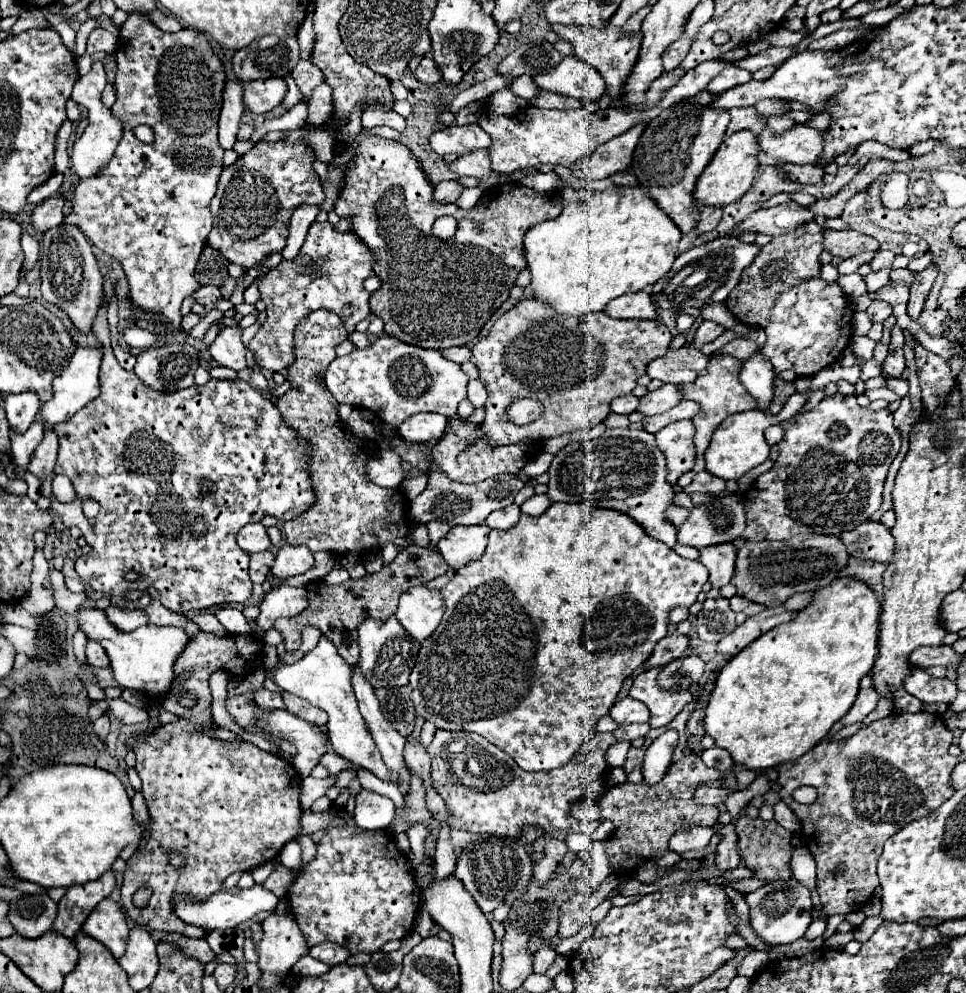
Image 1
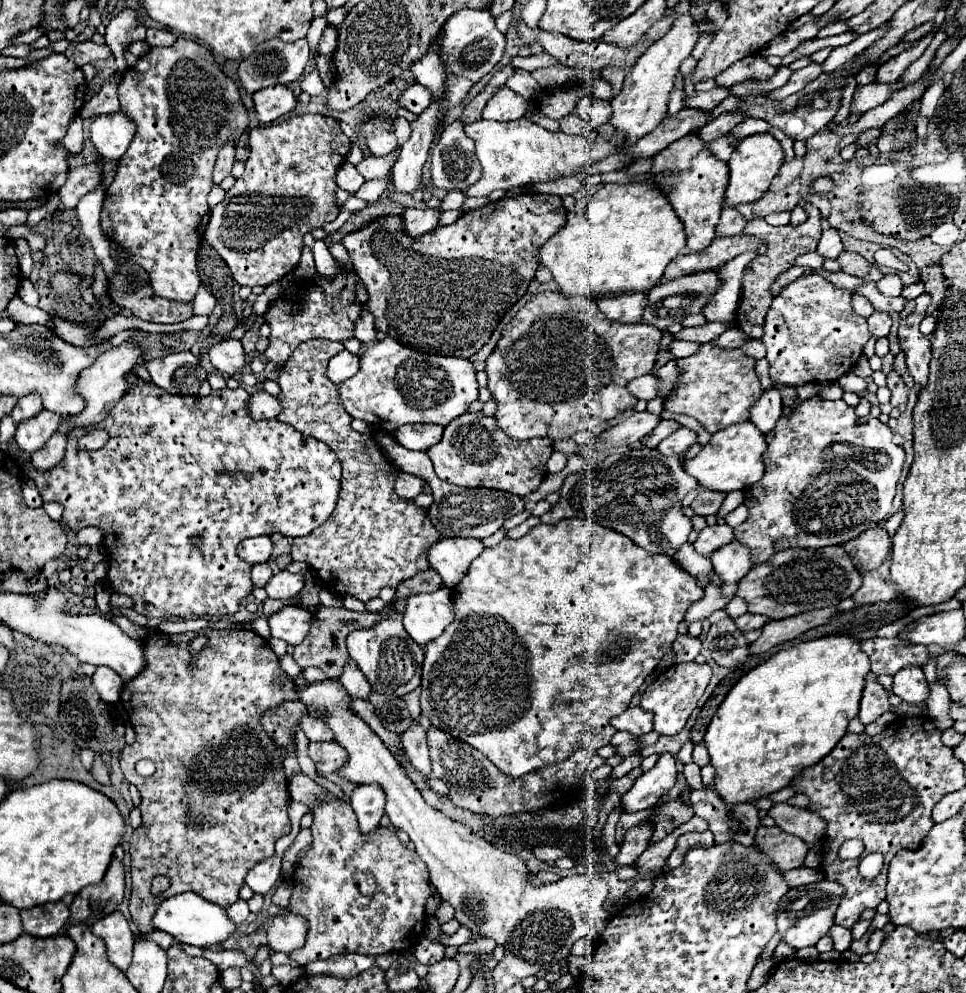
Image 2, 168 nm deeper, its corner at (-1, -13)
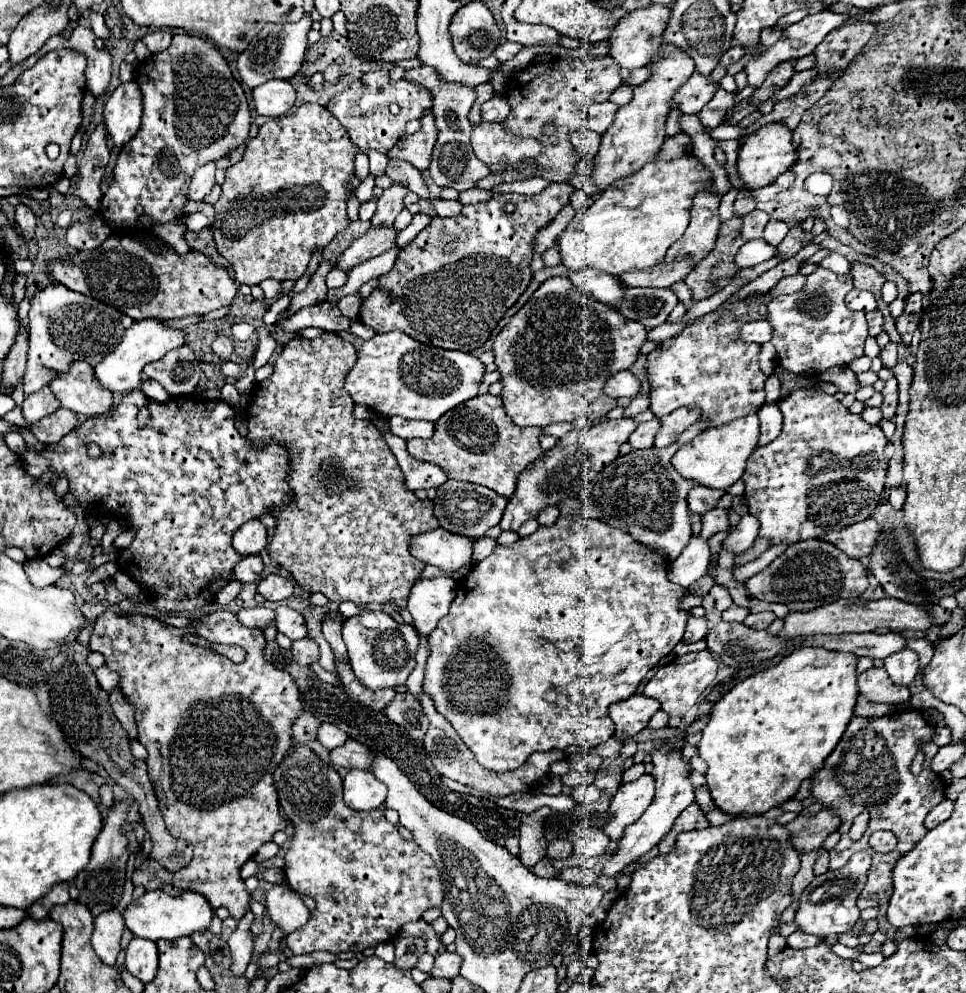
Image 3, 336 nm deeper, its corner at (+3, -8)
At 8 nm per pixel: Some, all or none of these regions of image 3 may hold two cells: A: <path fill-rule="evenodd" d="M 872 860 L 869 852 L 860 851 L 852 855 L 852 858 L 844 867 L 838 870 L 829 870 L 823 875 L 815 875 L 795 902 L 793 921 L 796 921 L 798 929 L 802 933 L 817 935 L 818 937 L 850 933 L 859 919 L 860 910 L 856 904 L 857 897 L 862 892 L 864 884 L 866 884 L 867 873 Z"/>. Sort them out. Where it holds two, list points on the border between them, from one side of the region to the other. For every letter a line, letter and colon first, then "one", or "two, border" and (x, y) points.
A: one

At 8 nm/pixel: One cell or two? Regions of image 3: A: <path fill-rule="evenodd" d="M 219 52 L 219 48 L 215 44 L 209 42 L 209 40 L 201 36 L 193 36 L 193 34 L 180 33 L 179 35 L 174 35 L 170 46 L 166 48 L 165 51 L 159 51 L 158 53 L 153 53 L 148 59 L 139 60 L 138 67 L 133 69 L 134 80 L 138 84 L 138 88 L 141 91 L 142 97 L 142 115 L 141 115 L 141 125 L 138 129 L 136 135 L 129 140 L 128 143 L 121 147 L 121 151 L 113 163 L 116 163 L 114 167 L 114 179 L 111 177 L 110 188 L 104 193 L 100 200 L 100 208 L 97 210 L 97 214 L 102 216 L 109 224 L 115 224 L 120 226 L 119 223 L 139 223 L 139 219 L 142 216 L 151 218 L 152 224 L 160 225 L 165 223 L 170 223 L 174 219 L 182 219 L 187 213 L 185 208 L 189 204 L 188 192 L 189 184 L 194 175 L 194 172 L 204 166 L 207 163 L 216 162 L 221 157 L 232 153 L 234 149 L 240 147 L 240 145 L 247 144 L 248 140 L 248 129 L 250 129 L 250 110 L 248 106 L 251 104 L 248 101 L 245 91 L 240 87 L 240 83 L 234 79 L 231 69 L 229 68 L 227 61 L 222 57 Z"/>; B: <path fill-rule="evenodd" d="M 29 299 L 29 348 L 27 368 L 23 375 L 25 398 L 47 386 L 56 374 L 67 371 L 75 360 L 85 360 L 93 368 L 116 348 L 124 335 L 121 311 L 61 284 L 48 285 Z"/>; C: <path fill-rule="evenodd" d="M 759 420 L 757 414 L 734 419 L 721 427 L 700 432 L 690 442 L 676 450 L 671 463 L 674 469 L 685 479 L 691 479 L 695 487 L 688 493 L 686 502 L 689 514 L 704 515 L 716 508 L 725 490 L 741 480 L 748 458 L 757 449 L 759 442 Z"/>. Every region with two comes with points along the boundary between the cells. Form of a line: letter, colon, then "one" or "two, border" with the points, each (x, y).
A: one
B: one
C: two, border (695, 484), (710, 486), (724, 490)

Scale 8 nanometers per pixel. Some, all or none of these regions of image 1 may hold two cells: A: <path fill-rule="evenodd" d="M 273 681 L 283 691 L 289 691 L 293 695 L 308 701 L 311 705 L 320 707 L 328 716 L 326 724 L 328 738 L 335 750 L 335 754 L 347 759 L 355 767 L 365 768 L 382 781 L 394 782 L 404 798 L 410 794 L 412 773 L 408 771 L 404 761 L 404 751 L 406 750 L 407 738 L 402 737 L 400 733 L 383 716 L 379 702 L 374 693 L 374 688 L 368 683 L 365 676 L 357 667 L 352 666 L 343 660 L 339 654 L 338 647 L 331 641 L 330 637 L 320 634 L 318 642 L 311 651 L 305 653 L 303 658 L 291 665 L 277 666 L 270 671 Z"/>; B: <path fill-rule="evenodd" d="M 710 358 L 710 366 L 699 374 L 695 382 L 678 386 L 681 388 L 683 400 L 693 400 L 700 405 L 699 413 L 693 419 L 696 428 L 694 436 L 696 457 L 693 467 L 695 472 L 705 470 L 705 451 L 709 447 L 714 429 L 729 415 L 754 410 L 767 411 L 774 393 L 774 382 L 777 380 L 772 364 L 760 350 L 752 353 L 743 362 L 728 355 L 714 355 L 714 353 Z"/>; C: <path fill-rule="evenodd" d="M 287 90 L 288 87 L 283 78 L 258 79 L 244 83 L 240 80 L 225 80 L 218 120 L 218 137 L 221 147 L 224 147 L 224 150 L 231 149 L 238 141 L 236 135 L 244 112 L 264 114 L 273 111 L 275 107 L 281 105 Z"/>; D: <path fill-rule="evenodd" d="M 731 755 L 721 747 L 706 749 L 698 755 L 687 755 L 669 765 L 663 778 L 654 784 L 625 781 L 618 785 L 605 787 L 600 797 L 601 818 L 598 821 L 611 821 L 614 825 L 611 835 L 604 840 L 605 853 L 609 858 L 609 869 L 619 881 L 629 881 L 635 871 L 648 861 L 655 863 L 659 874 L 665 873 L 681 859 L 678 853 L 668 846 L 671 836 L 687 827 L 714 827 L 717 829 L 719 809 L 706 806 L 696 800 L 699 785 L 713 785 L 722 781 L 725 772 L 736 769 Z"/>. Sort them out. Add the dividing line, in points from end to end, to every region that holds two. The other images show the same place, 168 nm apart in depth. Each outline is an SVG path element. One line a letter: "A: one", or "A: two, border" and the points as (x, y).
A: two, border (355, 667), (351, 676), (351, 686), (360, 715), (384, 765), (395, 778), (395, 782)
B: two, border (742, 362), (737, 375), (738, 379), (758, 403), (758, 409)
C: two, border (243, 83), (243, 103), (247, 110)
D: two, border (700, 756), (700, 759), (707, 766), (718, 768), (724, 772)

